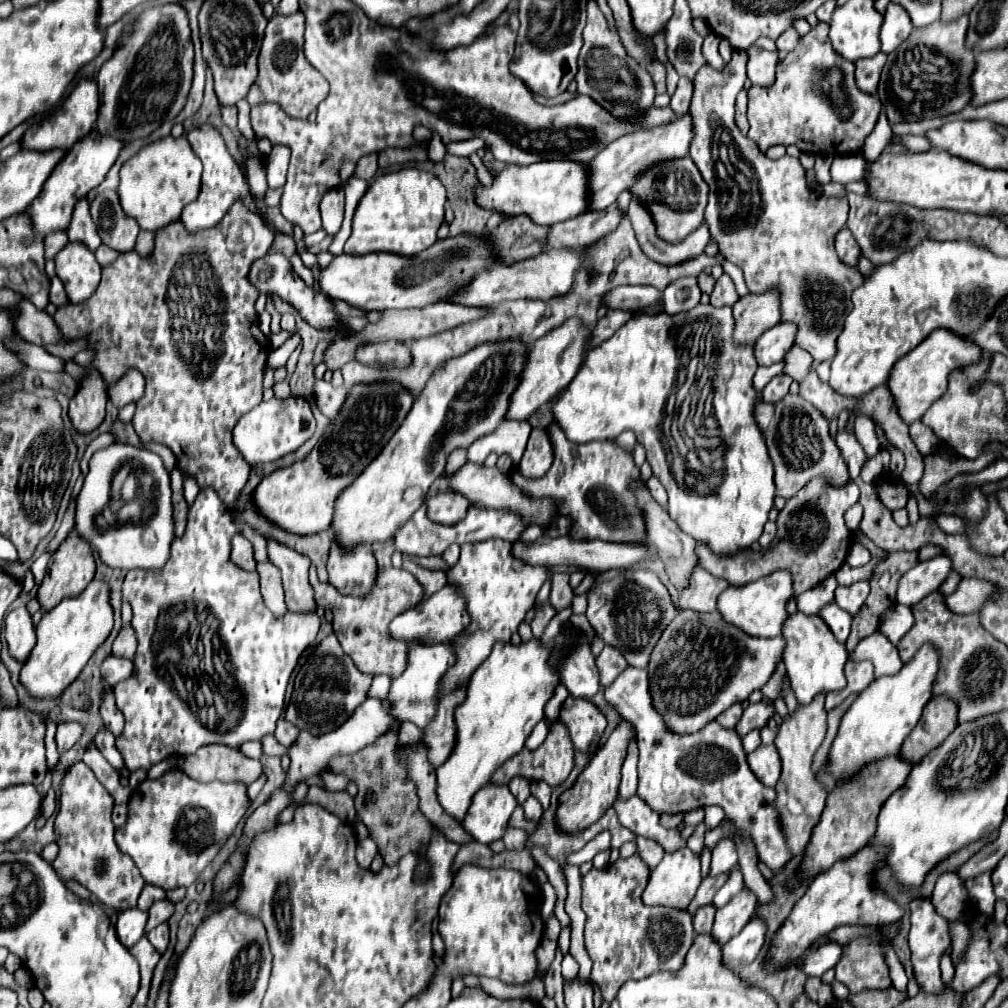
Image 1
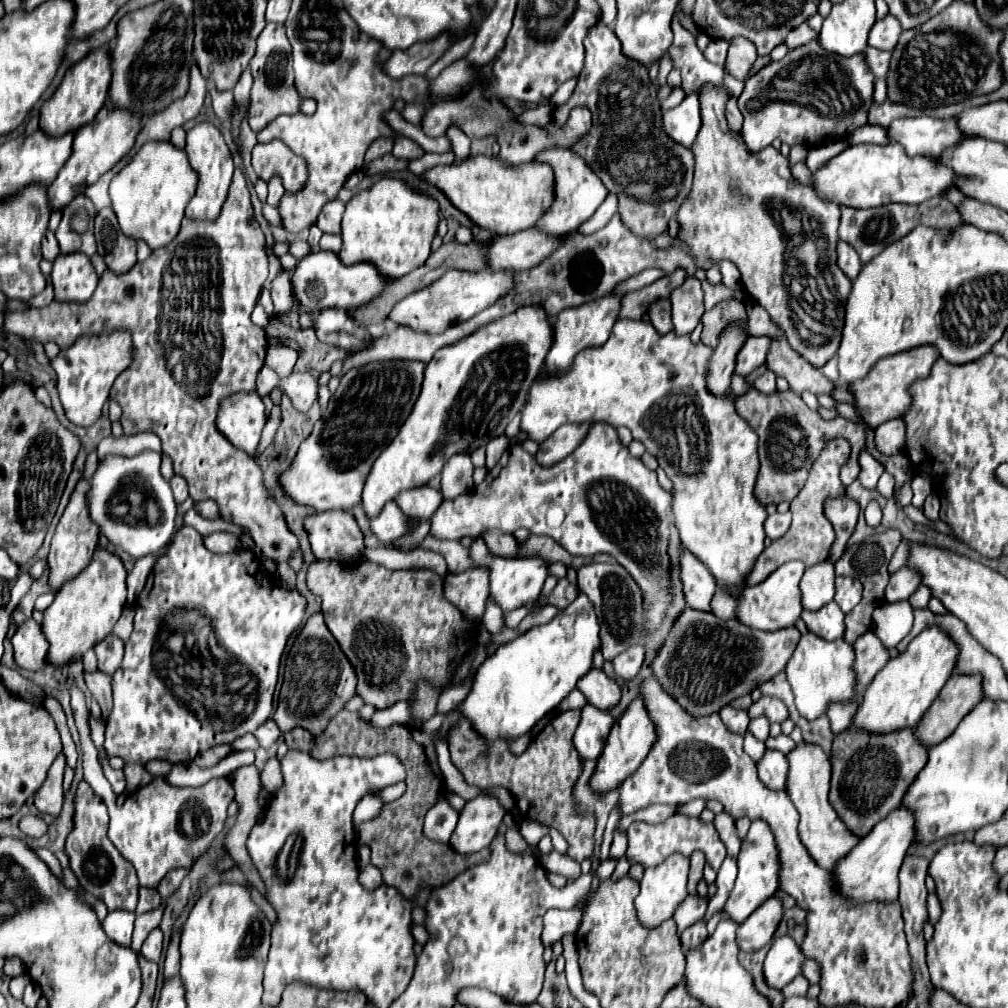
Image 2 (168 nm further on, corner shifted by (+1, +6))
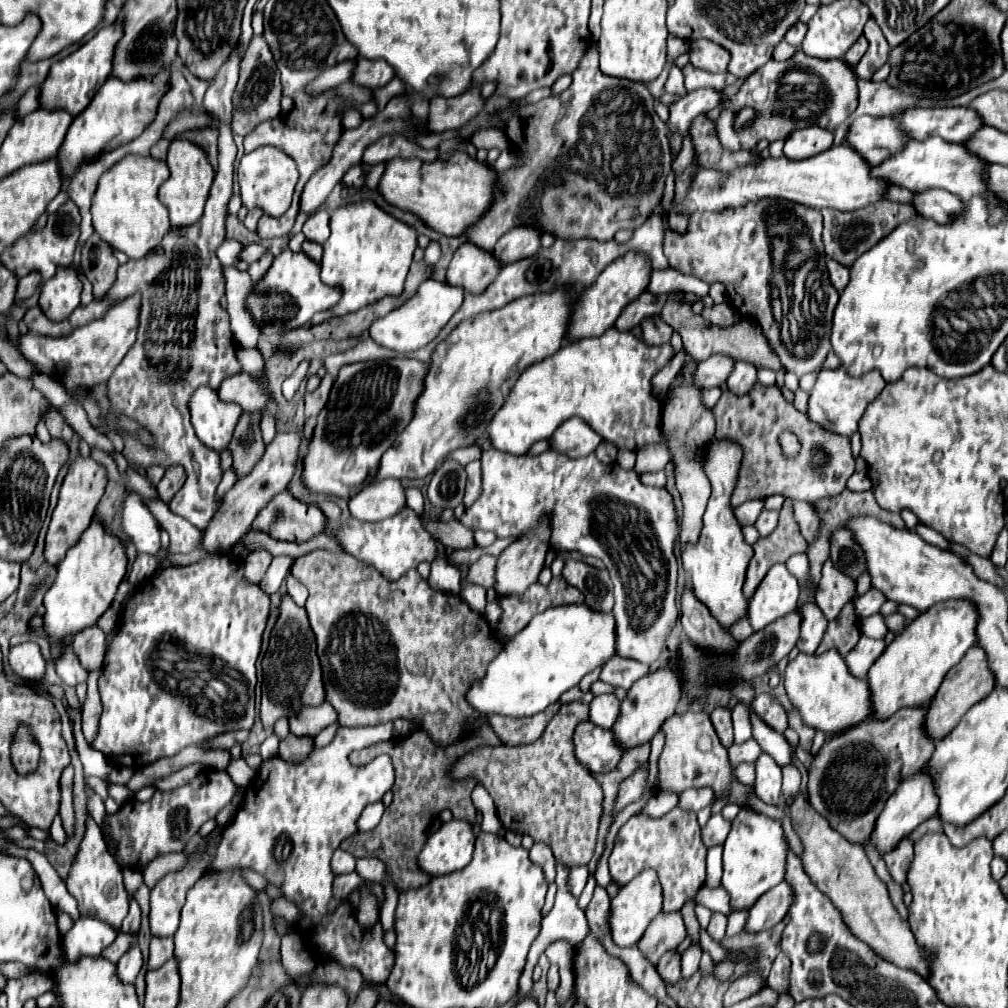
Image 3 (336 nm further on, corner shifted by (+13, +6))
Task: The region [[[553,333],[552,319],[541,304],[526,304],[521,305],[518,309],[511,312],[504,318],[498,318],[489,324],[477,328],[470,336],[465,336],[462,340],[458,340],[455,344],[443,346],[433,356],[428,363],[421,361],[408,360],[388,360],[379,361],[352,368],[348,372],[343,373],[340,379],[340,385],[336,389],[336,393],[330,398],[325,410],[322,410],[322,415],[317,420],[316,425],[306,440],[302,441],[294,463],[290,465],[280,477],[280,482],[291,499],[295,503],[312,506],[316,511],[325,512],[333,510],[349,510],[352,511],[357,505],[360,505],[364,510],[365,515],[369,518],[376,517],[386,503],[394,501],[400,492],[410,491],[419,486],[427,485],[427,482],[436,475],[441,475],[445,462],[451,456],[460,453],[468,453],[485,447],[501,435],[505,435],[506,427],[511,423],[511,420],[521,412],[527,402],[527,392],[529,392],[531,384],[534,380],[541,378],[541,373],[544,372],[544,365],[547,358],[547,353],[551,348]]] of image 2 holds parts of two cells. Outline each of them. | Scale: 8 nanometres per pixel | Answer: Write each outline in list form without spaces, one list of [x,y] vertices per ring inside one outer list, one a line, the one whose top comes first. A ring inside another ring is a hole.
[[[541,304],[521,305],[504,318],[477,328],[470,336],[465,336],[455,344],[443,346],[425,363],[422,387],[415,400],[411,414],[390,445],[374,461],[371,472],[366,477],[360,506],[369,518],[376,517],[386,503],[394,501],[400,492],[410,491],[441,475],[445,462],[451,456],[468,453],[485,447],[501,435],[506,427],[521,412],[527,402],[527,392],[534,380],[541,378],[547,353],[551,348],[553,333],[552,319]]]
[[[388,360],[352,368],[343,373],[336,393],[306,440],[302,441],[294,463],[280,477],[280,482],[295,503],[312,506],[316,511],[352,511],[361,503],[366,477],[374,461],[392,443],[411,414],[415,400],[420,395],[425,363],[421,361]]]

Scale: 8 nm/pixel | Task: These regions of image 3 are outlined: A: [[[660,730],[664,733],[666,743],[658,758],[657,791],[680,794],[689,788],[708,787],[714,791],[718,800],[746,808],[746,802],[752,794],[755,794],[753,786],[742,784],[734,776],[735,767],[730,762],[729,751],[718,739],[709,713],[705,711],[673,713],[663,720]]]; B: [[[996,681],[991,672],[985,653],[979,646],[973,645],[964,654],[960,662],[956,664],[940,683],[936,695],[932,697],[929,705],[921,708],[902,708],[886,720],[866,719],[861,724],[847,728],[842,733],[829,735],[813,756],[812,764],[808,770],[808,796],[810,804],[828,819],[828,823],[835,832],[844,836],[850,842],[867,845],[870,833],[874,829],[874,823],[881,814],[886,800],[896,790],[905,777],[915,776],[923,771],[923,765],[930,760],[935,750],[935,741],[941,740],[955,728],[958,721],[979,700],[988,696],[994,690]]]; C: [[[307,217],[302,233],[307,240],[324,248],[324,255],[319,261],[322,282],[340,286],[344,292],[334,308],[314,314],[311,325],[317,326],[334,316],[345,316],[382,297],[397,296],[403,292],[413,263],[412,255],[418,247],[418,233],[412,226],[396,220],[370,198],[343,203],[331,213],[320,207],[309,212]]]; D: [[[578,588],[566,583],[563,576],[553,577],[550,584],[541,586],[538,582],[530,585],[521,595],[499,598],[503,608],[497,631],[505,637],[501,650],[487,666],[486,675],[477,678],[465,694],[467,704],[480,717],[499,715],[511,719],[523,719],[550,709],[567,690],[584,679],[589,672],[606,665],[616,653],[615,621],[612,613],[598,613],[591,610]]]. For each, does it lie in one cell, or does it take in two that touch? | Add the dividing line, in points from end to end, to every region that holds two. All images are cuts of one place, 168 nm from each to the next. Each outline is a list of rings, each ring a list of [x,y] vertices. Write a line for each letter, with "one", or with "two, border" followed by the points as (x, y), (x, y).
A: one
B: two, border (927, 706), (922, 729), (934, 741)
C: two, border (331, 213), (328, 222), (330, 232), (323, 245)
D: two, border (583, 603), (570, 602), (554, 605), (534, 615), (521, 630), (505, 641)

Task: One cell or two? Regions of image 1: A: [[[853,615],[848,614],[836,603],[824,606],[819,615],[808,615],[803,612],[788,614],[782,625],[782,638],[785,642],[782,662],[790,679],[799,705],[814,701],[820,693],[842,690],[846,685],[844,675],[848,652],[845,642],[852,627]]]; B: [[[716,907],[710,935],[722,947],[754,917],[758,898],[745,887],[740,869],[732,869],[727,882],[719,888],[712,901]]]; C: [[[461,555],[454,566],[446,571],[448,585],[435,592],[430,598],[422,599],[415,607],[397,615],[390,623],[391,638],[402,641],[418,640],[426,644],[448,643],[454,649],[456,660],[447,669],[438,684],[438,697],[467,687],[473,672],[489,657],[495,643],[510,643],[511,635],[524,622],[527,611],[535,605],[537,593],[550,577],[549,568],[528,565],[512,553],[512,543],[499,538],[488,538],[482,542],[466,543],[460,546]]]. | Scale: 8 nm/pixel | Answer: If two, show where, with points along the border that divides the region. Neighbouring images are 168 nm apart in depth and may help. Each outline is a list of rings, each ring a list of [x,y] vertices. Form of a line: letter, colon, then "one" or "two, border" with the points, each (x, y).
A: two, border (819, 614), (834, 637), (844, 645)
B: two, border (745, 888), (730, 899), (716, 909)
C: two, border (447, 585), (450, 585), (462, 598), (469, 616), (469, 622), (452, 640), (447, 642)

